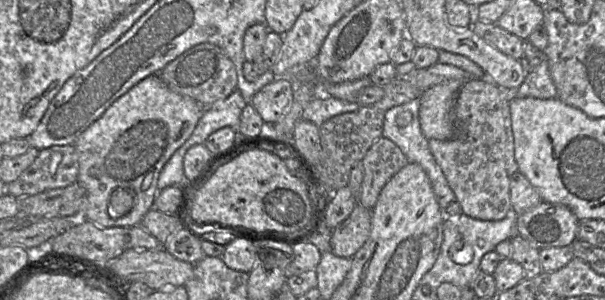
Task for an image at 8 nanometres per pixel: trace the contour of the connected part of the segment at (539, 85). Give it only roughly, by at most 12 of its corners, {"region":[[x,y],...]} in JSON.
{"region":[[546,57],[532,67],[520,62],[527,76],[514,96],[553,99],[557,90]]}

